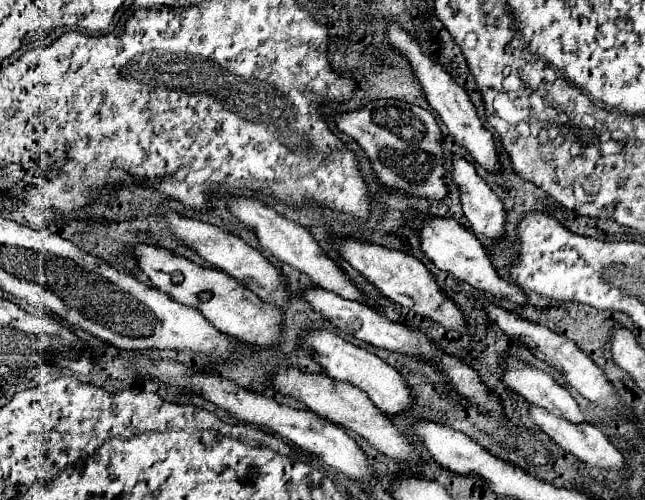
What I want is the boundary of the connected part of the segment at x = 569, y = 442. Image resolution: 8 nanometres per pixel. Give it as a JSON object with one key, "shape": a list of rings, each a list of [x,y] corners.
{"shape":[[[529,406],[529,414],[531,418],[535,420],[537,426],[541,426],[541,430],[545,434],[549,434],[563,450],[571,452],[573,456],[577,456],[579,460],[583,460],[585,464],[589,466],[595,466],[599,470],[613,470],[613,472],[623,472],[625,470],[625,458],[623,454],[617,450],[617,446],[599,430],[595,428],[593,424],[571,424],[563,418],[557,418],[553,416],[551,412],[543,410],[543,408],[537,408],[537,406]]]}

